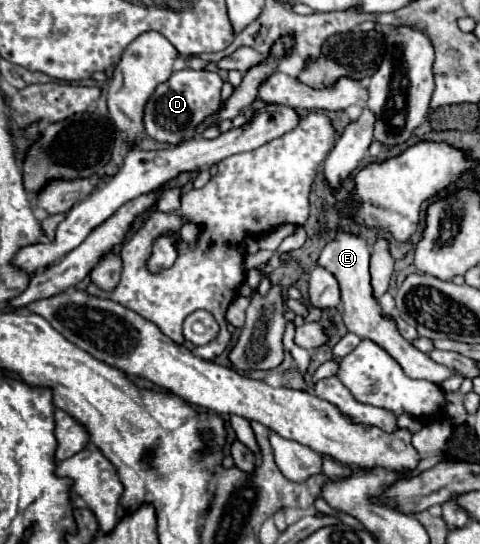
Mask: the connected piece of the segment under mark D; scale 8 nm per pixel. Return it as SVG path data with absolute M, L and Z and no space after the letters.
M184 69L184 71L172 73L168 81L164 81L156 87L154 95L146 103L146 109L144 109L146 133L152 139L156 139L158 143L168 143L168 145L180 145L180 143L192 139L196 133L196 127L208 115L218 111L218 107L222 103L220 89L222 89L222 79L214 71Z

